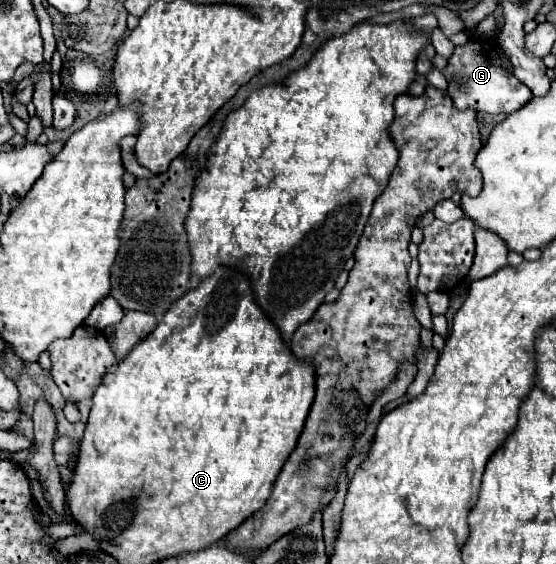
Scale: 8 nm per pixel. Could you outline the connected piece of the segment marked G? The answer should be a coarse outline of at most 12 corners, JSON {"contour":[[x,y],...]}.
{"contour":[[493,38],[455,48],[443,70],[459,110],[513,114],[533,98]]}

